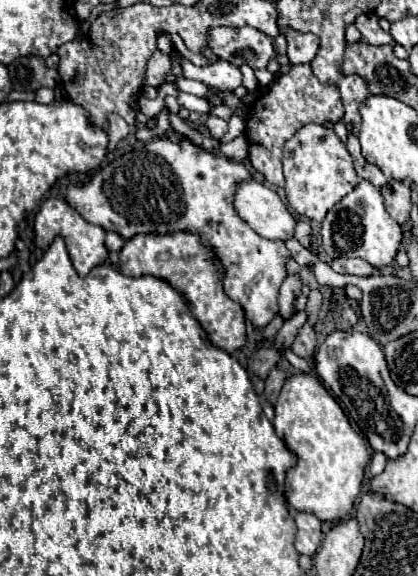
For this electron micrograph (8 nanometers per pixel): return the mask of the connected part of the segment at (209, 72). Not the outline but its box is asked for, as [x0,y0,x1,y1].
[181,55,241,91]

